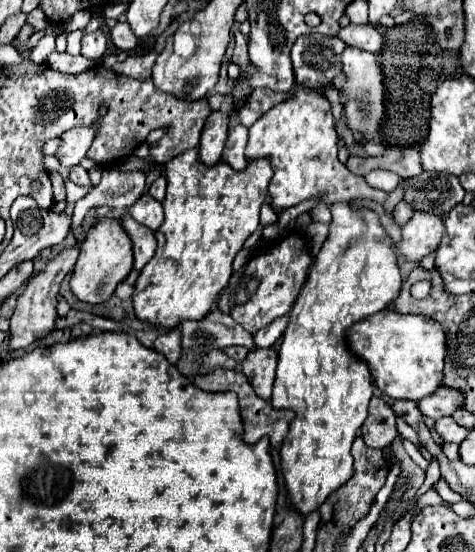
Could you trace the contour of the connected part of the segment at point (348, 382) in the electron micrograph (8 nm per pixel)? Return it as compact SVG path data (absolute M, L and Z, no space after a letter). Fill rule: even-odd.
M338 202L338 206L332 206L330 238L318 252L310 278L306 280L304 290L300 290L298 302L290 310L290 326L284 332L278 352L276 382L270 398L272 408L296 412L296 418L290 424L290 432L286 434L280 448L280 466L286 492L290 496L290 506L302 516L318 510L332 492L336 492L354 476L350 446L368 416L368 402L372 398L372 376L368 372L368 366L348 350L344 332L354 322L384 310L394 298L398 298L400 284L402 278L396 264L396 250L384 228L380 226L378 214L366 208L352 210L346 202Z

